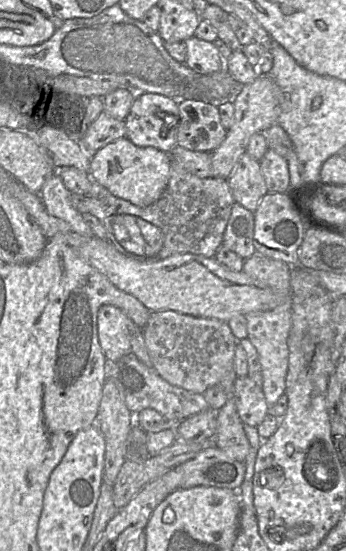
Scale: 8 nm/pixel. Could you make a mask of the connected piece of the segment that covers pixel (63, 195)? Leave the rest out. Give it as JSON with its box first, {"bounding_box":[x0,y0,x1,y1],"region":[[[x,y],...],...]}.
{"bounding_box":[40,172,94,237],"region":[[[57,172],[47,178],[40,191],[40,197],[50,215],[65,221],[76,233],[86,237],[94,236],[82,214],[73,207],[70,192]]]}

